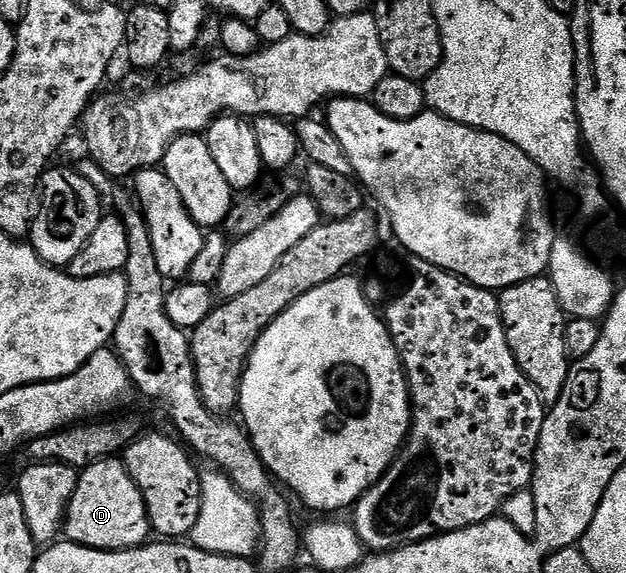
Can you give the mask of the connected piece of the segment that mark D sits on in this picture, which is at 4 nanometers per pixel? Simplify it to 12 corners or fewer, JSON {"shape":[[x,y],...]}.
{"shape":[[124,461],[80,471],[63,534],[96,550],[150,541]]}

